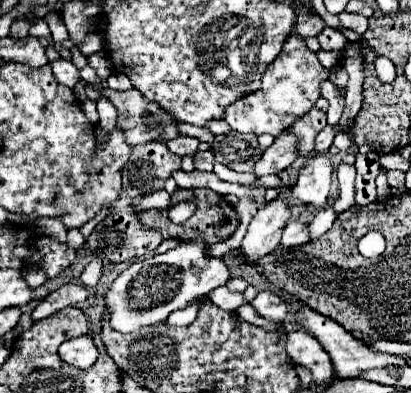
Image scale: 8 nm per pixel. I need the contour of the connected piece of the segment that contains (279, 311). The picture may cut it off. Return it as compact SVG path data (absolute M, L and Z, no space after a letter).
M271 291L257 293L257 297L251 301L251 305L267 321L283 321L283 317L287 315L287 305L283 303L283 299L279 299Z

